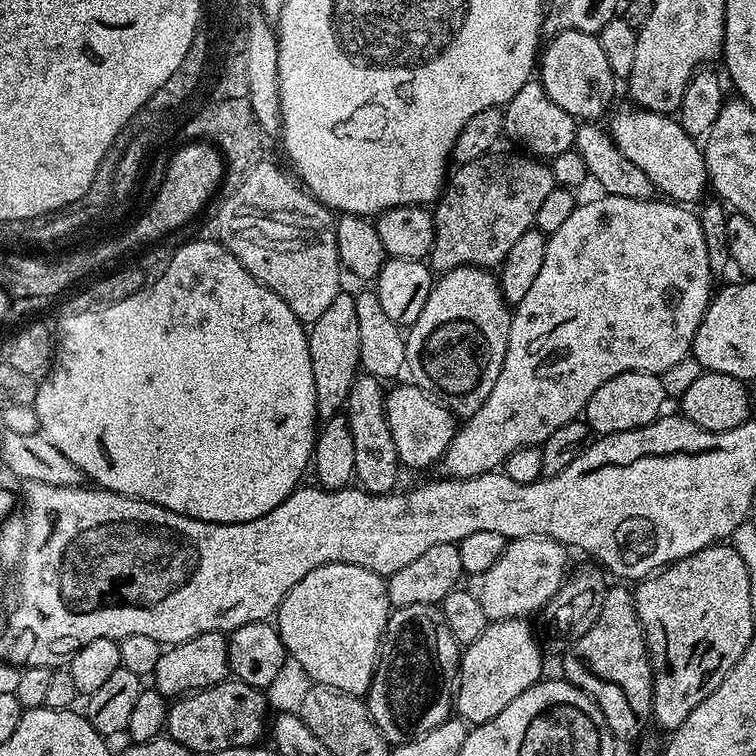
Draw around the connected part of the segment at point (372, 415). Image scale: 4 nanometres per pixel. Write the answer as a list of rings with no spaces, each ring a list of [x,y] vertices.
[[[360,374],[357,375],[356,381],[350,386],[346,405],[346,415],[350,422],[350,438],[354,438],[355,479],[358,481],[359,487],[366,492],[374,493],[376,496],[391,493],[397,487],[397,485],[395,486],[396,479],[399,478],[400,472],[402,473],[400,455],[394,446],[394,438],[390,434],[390,422],[386,418],[386,410],[384,409],[385,395],[386,388],[381,381],[375,380],[373,376]]]

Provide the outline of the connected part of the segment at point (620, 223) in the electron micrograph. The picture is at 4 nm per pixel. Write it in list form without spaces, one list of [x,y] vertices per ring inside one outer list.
[[[607,194],[598,196],[597,200],[588,200],[585,204],[584,201],[577,203],[574,214],[570,214],[570,218],[566,218],[566,222],[562,222],[562,226],[558,226],[558,230],[554,230],[548,236],[546,259],[542,261],[542,271],[538,273],[538,279],[530,286],[526,298],[522,298],[522,302],[515,305],[512,313],[504,369],[498,374],[498,382],[494,382],[494,390],[490,390],[490,398],[482,402],[480,409],[473,416],[467,417],[462,426],[457,427],[456,437],[444,451],[442,467],[448,471],[445,473],[449,477],[465,480],[471,476],[480,476],[483,472],[497,471],[503,465],[504,459],[514,454],[514,450],[539,446],[546,438],[550,438],[550,434],[554,434],[554,430],[558,430],[558,426],[566,426],[566,422],[577,419],[590,402],[594,390],[602,386],[602,382],[623,372],[661,374],[686,359],[691,353],[694,334],[706,314],[708,301],[714,295],[714,277],[710,270],[706,240],[703,238],[703,230],[697,213],[691,207],[677,204],[667,198],[639,200],[638,198],[618,198]]]

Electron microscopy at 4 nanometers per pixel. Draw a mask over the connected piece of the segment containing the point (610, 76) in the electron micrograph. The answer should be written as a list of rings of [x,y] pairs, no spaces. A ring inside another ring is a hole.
[[[561,29],[549,43],[545,43],[538,60],[538,80],[542,83],[546,94],[575,120],[582,122],[597,121],[605,111],[609,111],[609,104],[614,96],[616,77],[608,64],[599,37],[595,33],[584,31],[566,31]]]

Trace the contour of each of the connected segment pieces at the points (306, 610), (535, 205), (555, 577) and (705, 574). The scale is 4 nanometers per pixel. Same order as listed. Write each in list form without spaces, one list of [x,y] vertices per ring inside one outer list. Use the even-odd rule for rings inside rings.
[[[327,564],[318,566],[318,570],[310,570],[310,574],[302,578],[302,582],[298,582],[288,591],[286,598],[274,613],[274,627],[280,633],[285,653],[291,659],[297,660],[313,682],[336,688],[348,696],[363,697],[376,672],[380,642],[384,638],[384,628],[388,624],[389,615],[385,577],[362,566]]]
[[[493,150],[484,156],[459,165],[456,173],[447,177],[446,183],[431,209],[436,237],[432,243],[430,264],[437,273],[443,274],[455,268],[495,269],[506,258],[510,246],[526,234],[536,223],[536,215],[550,190],[558,185],[551,167],[543,159],[531,155],[511,156],[508,152]]]
[[[517,536],[509,539],[504,545],[502,558],[490,566],[490,570],[482,570],[482,574],[471,577],[466,587],[474,599],[480,603],[482,610],[486,610],[489,621],[514,620],[517,618],[531,617],[531,612],[538,613],[554,598],[554,594],[564,584],[565,577],[570,572],[568,566],[569,549],[549,536]]]
[[[721,542],[711,544],[708,548],[698,550],[698,554],[690,554],[678,562],[669,564],[667,568],[662,568],[659,572],[647,576],[635,585],[634,595],[636,613],[644,631],[644,641],[648,647],[648,661],[652,663],[652,720],[660,728],[674,730],[678,726],[682,726],[682,722],[686,722],[690,710],[694,710],[694,706],[698,706],[698,702],[702,702],[702,698],[710,698],[710,694],[714,694],[714,690],[718,690],[718,686],[722,686],[726,674],[730,674],[730,670],[738,662],[738,658],[742,658],[746,646],[754,639],[754,632],[752,632],[754,617],[750,608],[750,574],[747,572],[746,564],[742,562],[738,550],[731,543]]]

